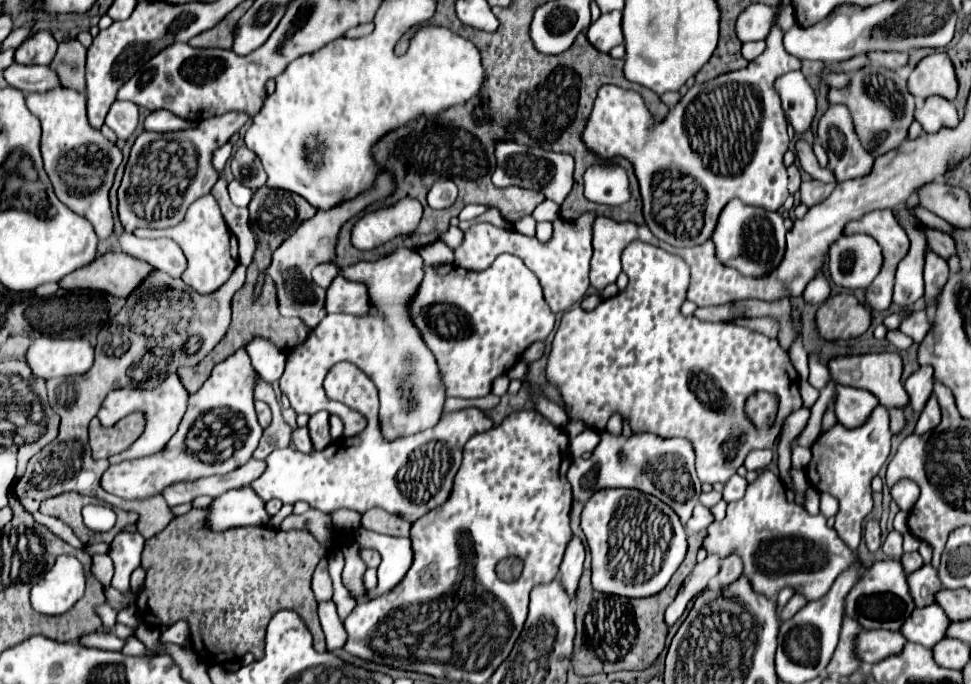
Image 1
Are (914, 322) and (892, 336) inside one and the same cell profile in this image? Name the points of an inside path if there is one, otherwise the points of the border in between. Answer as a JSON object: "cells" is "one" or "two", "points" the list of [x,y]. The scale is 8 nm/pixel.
{"cells":"two","points":[[899,329],[904,334],[912,338],[912,340],[914,340],[914,343]]}

